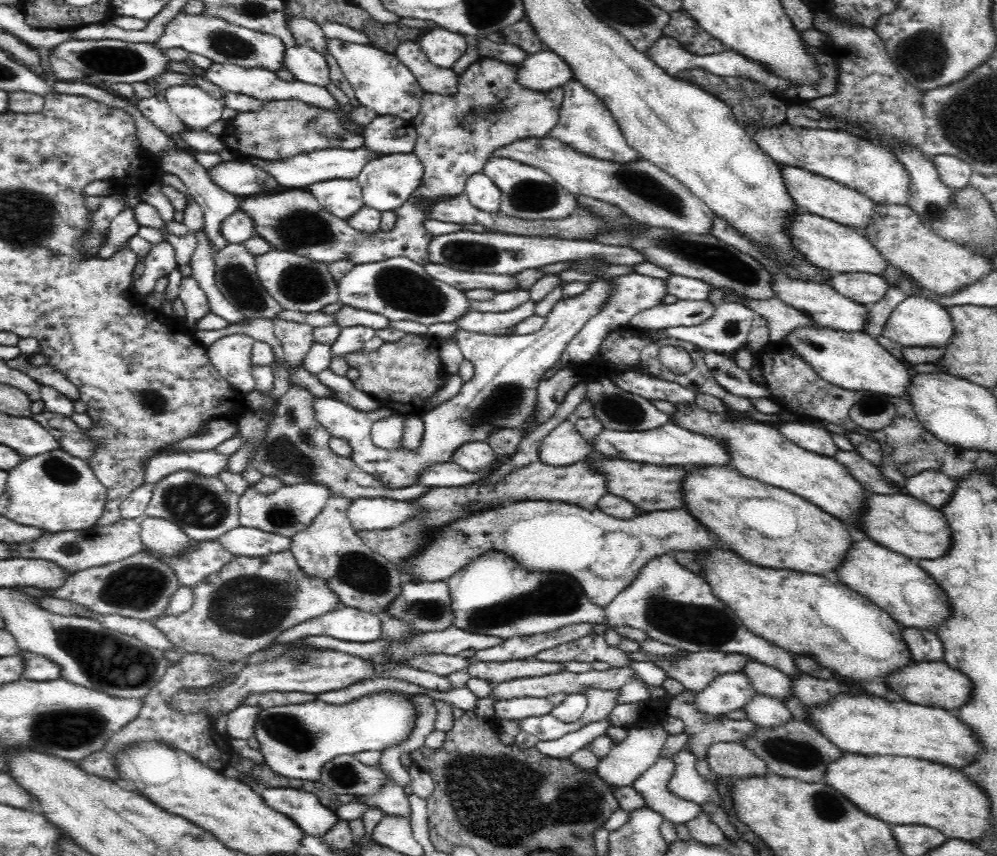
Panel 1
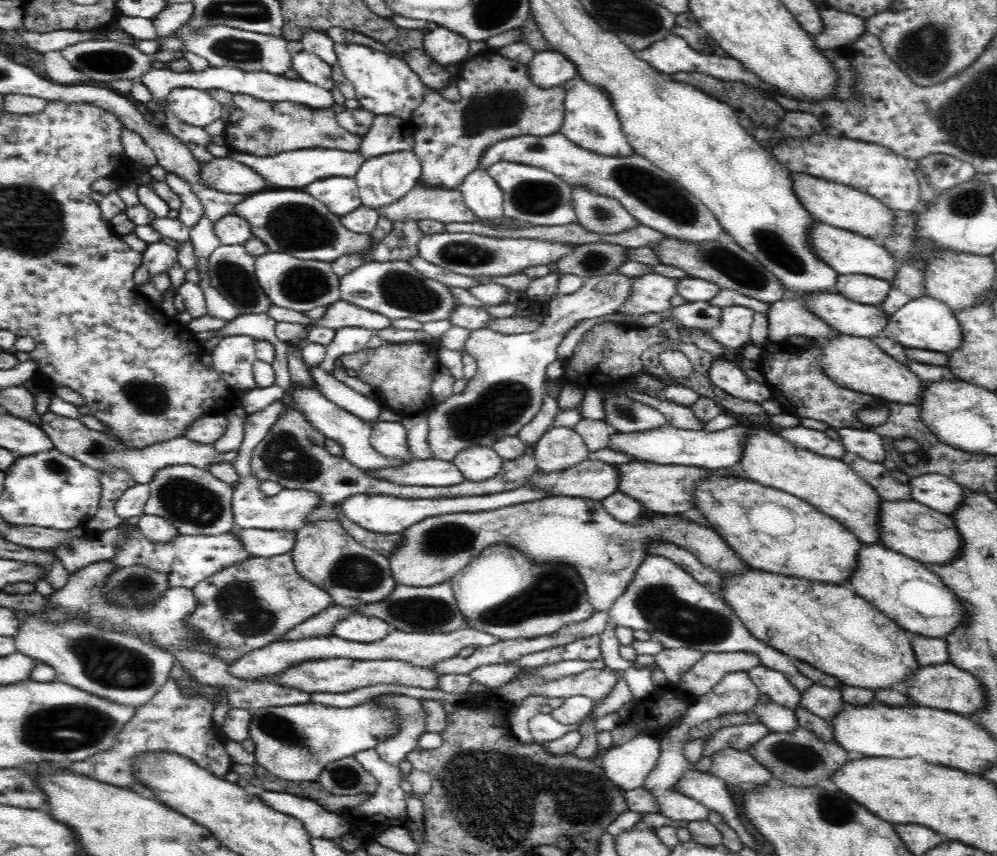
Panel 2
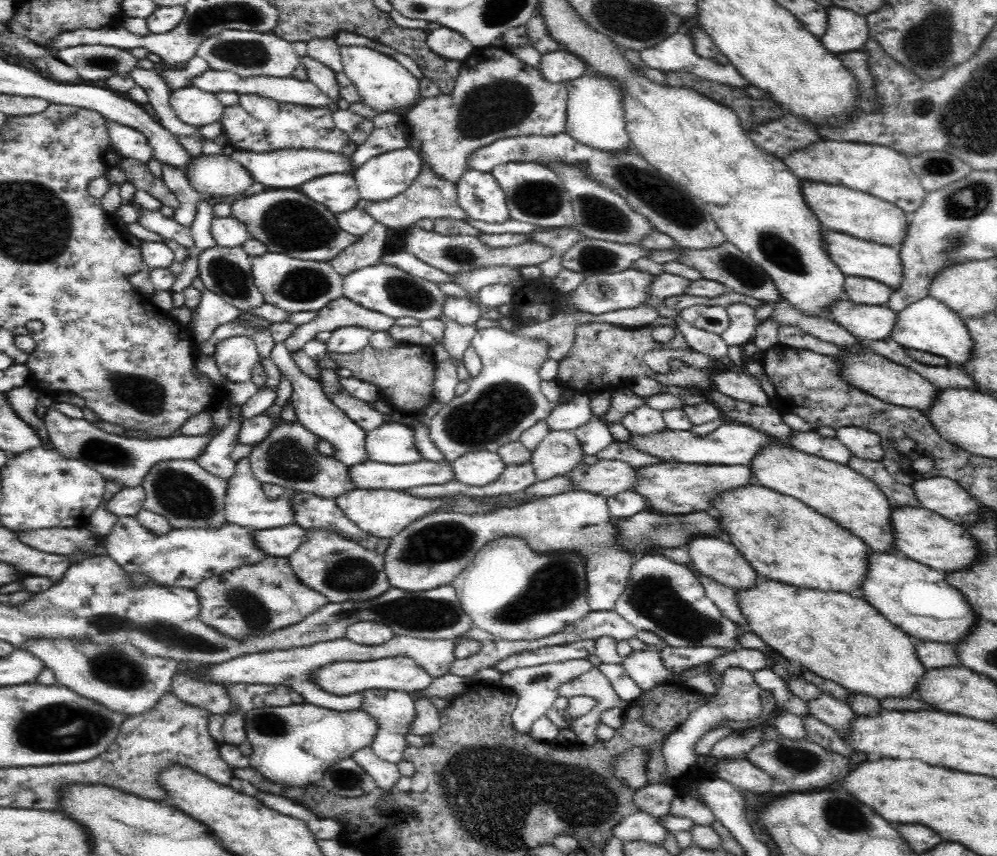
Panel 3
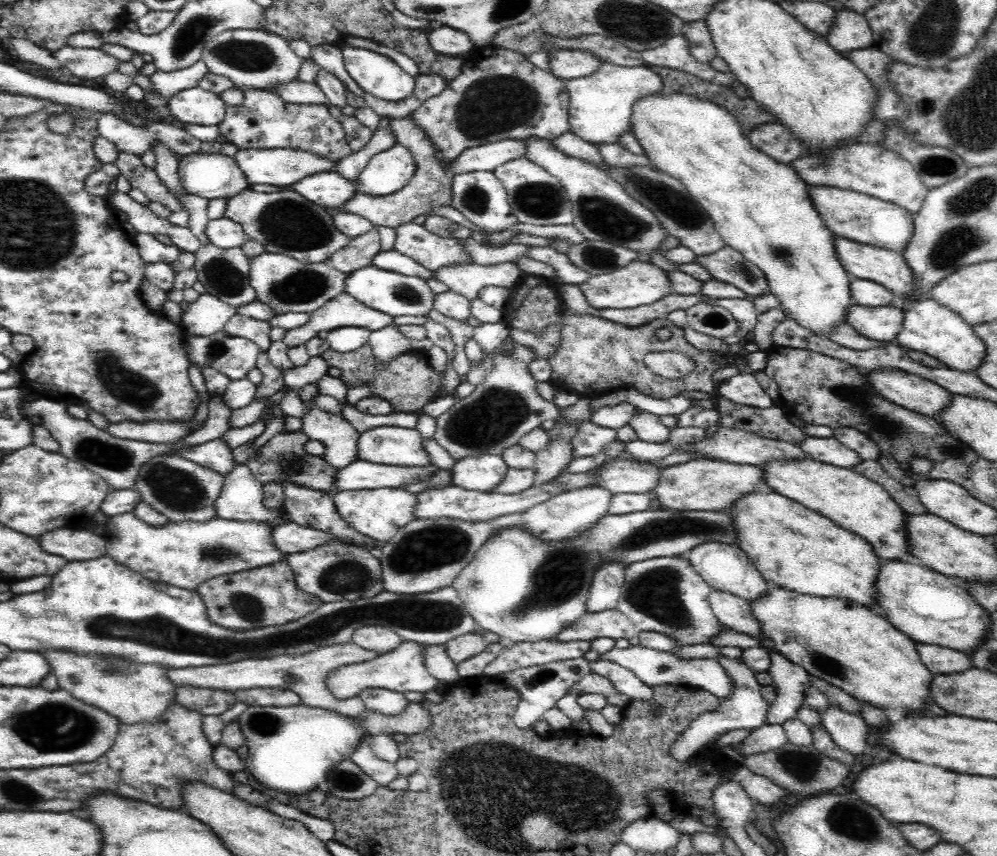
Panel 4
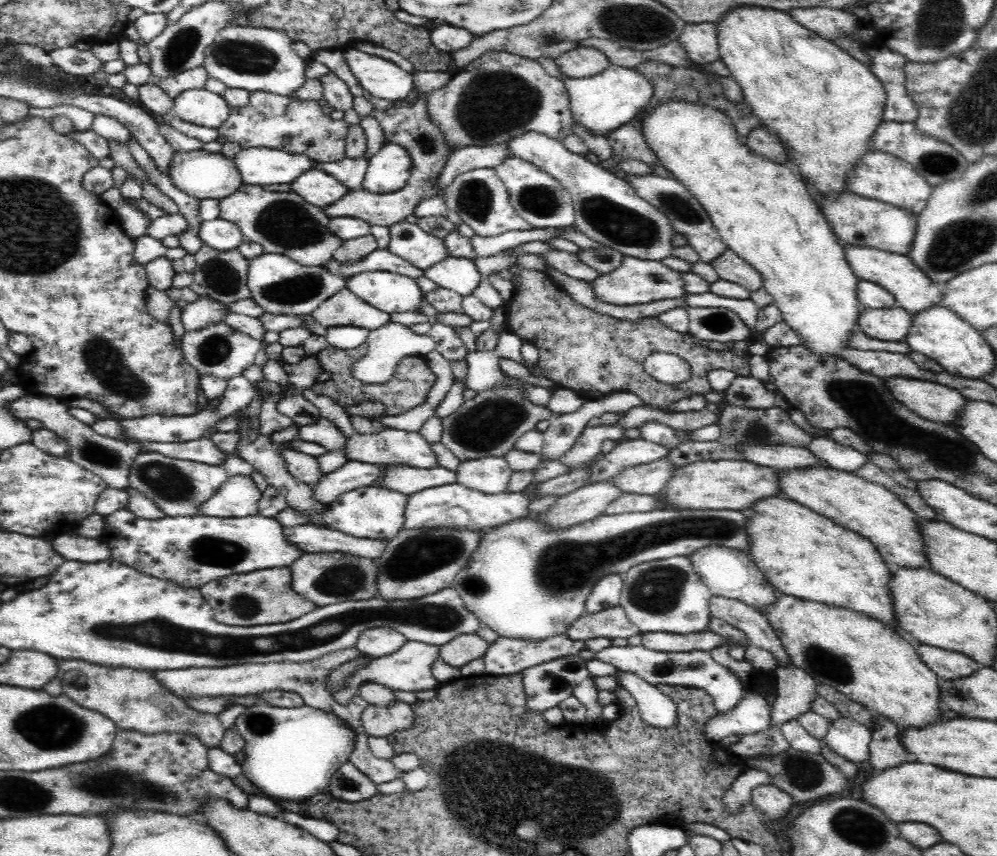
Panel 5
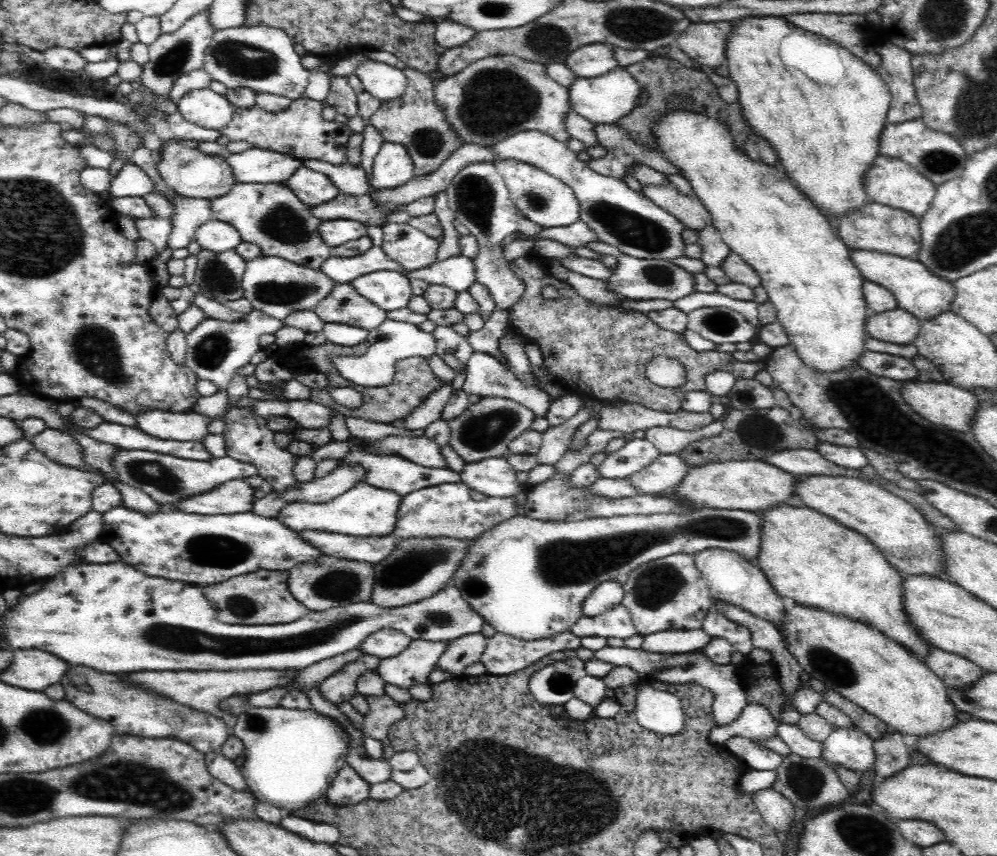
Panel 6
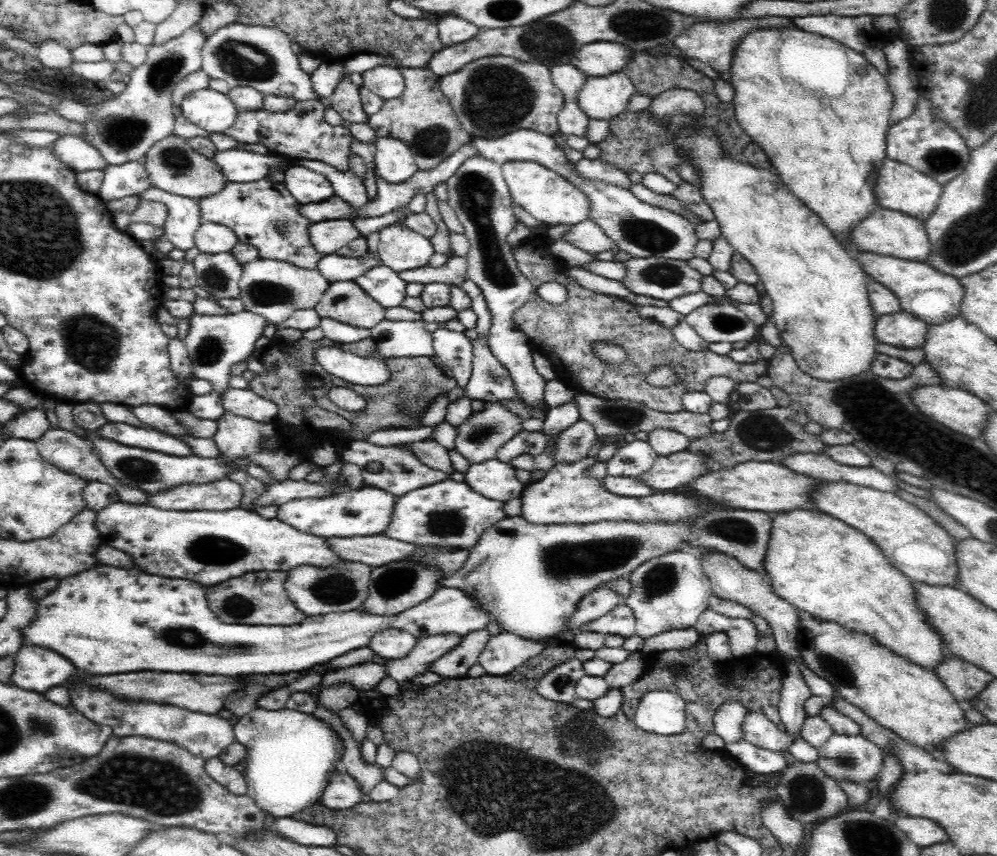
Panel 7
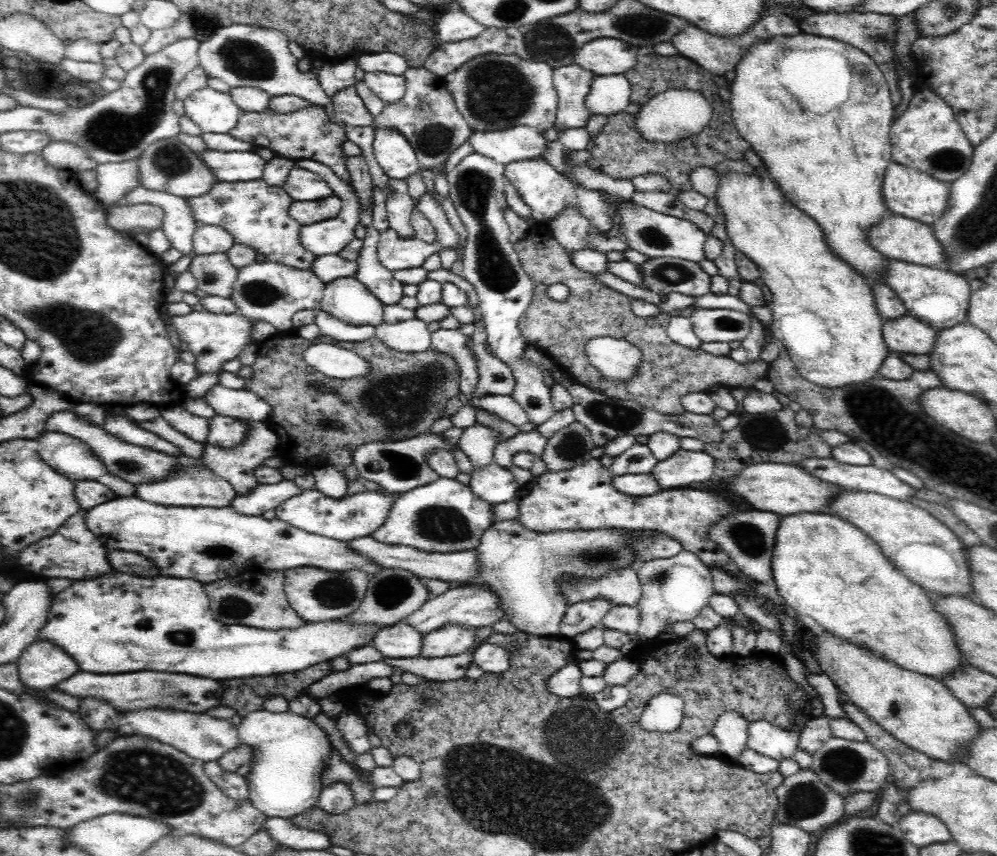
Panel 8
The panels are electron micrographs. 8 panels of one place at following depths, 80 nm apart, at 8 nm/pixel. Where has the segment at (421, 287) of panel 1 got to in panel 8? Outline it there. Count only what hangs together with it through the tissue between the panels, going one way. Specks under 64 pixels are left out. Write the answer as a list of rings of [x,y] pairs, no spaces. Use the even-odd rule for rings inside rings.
[[[372,209],[360,214],[360,224],[365,227],[362,248],[356,258],[356,272],[354,276],[372,293],[382,304],[396,304],[403,297],[403,284],[392,277],[392,273],[384,268],[377,257],[376,248],[380,233],[372,225]]]

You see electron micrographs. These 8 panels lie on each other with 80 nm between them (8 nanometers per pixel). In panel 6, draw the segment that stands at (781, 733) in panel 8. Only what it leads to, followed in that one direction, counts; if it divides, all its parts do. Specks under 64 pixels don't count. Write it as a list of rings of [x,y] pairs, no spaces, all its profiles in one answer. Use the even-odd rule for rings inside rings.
[[[747,704],[741,715],[732,723],[726,726],[715,726],[709,734],[709,741],[712,746],[724,746],[726,740],[733,736],[742,736],[765,744],[773,737],[778,736],[777,726],[779,721],[774,720],[766,707],[758,704]]]

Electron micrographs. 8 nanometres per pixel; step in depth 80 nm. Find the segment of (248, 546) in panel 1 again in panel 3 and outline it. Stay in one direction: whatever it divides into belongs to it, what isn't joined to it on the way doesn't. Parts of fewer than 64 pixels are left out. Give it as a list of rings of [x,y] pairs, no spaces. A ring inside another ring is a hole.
[[[296,523],[255,534],[259,549],[272,557],[287,557],[308,540],[307,530]]]

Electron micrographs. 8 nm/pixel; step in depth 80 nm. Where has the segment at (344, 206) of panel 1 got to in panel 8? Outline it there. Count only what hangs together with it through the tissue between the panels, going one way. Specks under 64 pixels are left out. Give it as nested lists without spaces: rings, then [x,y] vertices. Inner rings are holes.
[[[294,167],[284,182],[283,189],[292,197],[292,200],[318,201],[333,195],[333,190],[327,182],[317,174]]]

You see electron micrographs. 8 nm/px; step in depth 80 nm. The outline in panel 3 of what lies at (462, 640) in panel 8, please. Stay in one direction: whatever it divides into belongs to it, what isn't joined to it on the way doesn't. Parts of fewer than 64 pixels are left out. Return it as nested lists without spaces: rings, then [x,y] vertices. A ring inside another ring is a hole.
[[[394,654],[394,656],[364,662],[335,662],[323,666],[315,674],[315,678],[322,690],[339,697],[373,689],[398,690],[410,694],[417,690],[425,690],[433,683],[426,670],[418,666],[418,663],[407,654]]]

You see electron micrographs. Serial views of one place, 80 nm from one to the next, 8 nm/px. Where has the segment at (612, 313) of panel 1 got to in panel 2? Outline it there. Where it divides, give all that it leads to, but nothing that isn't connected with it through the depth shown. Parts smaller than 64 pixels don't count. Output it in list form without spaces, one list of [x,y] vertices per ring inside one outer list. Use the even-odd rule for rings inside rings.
[[[656,273],[635,277],[629,299],[619,308],[619,314],[654,312],[668,317],[674,308],[669,300],[677,293],[678,281]]]

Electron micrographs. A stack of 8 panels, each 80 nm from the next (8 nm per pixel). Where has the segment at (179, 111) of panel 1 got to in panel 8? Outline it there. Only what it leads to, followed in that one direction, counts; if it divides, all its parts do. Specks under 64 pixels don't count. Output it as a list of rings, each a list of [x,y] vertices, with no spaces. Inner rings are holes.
[[[208,86],[194,91],[183,102],[185,115],[204,133],[229,134],[242,115],[229,92],[218,92]]]

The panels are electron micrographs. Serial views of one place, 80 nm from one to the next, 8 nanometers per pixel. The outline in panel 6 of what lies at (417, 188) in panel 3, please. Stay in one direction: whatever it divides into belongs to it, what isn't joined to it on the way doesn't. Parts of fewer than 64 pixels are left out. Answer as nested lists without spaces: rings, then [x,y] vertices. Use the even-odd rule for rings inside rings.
[[[405,67],[406,88],[400,98],[383,101],[380,108],[368,119],[368,123],[382,135],[386,142],[396,142],[407,148],[413,160],[414,174],[430,174],[446,160],[463,140],[454,132],[445,119],[444,111],[435,101],[435,80],[430,74]],[[338,193],[332,200],[322,205],[310,207],[309,211],[322,221],[374,222],[380,224],[391,210],[379,210],[370,194],[361,197]]]

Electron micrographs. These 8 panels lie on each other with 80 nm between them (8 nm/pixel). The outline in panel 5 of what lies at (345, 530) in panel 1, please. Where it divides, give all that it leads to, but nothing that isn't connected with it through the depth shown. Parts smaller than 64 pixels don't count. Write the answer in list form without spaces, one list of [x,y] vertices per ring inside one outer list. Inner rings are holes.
[[[338,552],[306,553],[290,566],[291,587],[294,593],[316,607],[337,602],[370,600],[376,597],[378,567],[368,558],[346,555]]]

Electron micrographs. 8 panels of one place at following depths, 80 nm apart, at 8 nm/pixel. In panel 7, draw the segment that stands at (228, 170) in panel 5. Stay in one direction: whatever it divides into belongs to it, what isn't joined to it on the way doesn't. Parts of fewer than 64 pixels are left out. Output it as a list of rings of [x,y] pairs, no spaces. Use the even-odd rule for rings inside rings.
[[[176,134],[156,141],[141,160],[146,169],[146,177],[150,179],[150,187],[184,198],[206,198],[222,190],[222,186],[226,184],[226,177],[218,170],[218,165],[214,165],[210,157],[198,154],[185,138]]]

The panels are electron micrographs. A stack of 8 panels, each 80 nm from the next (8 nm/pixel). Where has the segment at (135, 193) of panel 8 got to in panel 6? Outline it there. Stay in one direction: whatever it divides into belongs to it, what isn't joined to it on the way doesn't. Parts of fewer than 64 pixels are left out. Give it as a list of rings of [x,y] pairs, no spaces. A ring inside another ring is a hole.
[[[157,190],[156,193],[164,195],[174,206],[174,215],[170,216],[172,230],[168,234],[167,246],[172,249],[186,249],[188,243],[194,239],[195,230],[210,220],[209,200],[164,194],[161,190]]]

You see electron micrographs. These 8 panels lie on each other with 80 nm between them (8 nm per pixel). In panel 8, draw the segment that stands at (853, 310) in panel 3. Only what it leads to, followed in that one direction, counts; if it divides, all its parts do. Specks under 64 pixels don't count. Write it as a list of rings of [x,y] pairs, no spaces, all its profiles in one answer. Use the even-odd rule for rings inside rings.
[[[909,314],[884,321],[882,334],[890,352],[898,355],[930,355],[938,344],[938,331]]]

